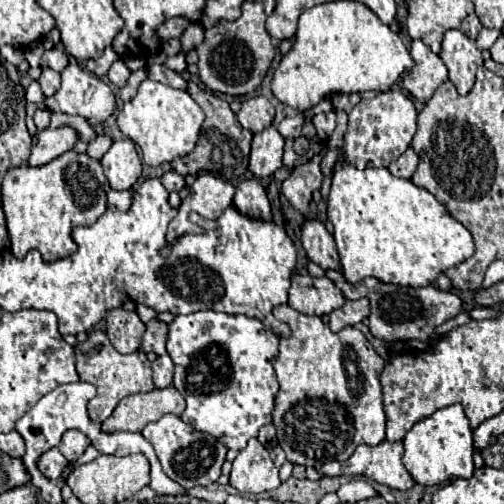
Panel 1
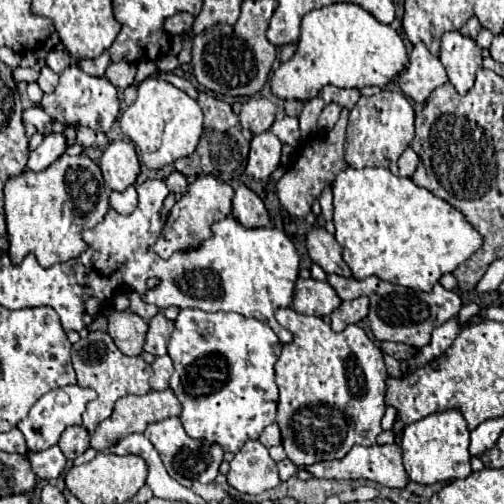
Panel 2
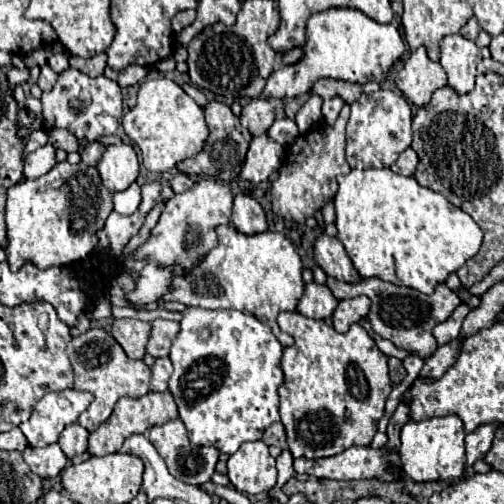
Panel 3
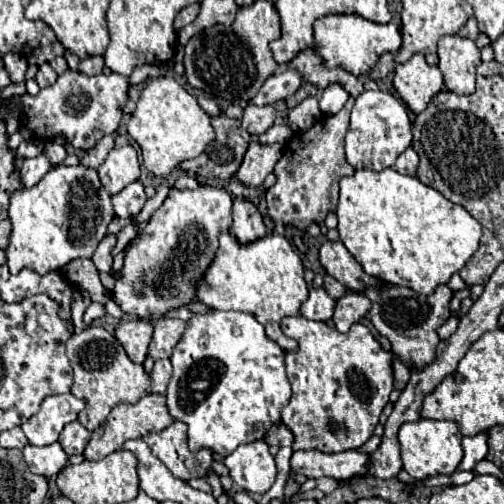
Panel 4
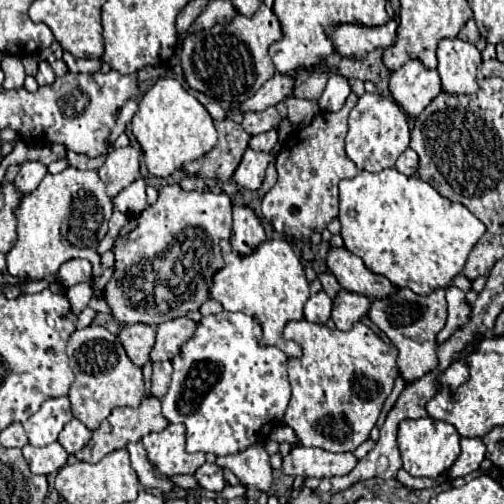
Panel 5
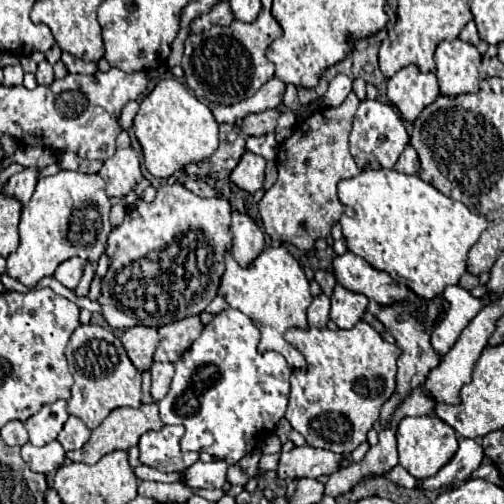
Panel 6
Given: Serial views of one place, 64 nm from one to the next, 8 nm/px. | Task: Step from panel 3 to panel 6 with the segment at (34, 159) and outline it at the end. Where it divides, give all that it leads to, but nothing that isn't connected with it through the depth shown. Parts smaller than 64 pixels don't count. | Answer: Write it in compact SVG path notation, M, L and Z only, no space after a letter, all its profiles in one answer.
M24 168L22 172L14 174L8 184L4 186L4 194L10 194L14 198L18 198L22 204L26 204L38 184L38 176L40 176L40 168Z

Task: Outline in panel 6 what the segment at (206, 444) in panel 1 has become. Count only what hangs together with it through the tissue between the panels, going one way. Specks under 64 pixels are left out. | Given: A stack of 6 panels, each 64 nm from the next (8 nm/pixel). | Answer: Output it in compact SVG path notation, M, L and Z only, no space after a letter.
M164 426L158 432L146 432L140 442L140 460L160 472L184 472L198 462L198 452L184 454L180 438L184 436L182 426Z

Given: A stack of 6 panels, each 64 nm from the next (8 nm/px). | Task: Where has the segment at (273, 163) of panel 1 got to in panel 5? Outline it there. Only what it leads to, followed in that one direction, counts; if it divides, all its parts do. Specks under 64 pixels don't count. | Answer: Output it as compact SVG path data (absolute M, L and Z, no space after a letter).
M280 144L272 150L272 152L260 152L260 150L252 150L248 148L240 166L236 168L234 172L234 180L242 186L242 188L248 188L248 190L258 190L262 180L264 180L264 174L266 174L266 168L270 166L270 162L276 160L280 152Z

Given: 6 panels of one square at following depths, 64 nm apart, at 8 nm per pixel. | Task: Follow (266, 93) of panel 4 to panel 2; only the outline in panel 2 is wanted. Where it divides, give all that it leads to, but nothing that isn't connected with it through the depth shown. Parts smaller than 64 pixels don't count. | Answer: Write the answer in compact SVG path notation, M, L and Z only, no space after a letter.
M340 2L340 4L316 8L302 18L302 30L300 30L300 40L296 44L296 52L288 62L282 62L278 66L278 70L270 78L270 86L272 86L272 94L282 100L308 102L308 100L316 98L318 92L328 84L338 86L338 88L358 88L358 90L364 86L384 88L406 66L408 66L408 52L396 30L378 22L362 6Z

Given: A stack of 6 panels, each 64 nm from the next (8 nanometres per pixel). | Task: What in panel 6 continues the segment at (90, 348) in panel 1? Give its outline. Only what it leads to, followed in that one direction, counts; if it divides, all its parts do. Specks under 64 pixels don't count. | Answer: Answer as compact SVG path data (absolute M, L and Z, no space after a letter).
M78 326L68 342L66 358L70 362L70 374L74 376L72 396L68 400L68 414L80 418L90 430L120 406L138 408L142 402L142 376L130 362L118 336L102 326Z

